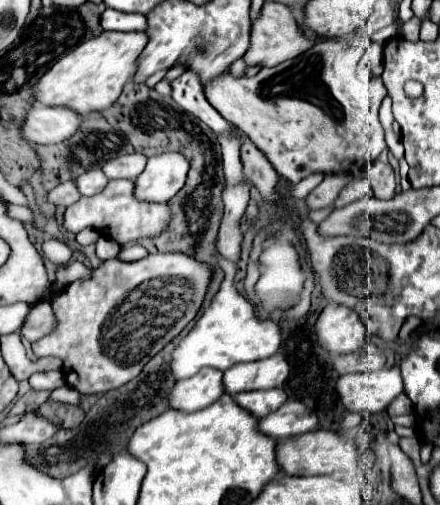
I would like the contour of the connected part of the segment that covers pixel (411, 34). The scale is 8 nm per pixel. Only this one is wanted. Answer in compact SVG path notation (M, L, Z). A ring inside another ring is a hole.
M412 18L412 20L408 20L404 26L402 26L402 32L400 32L400 36L402 38L406 38L406 40L418 40L418 32L420 32L420 18Z

